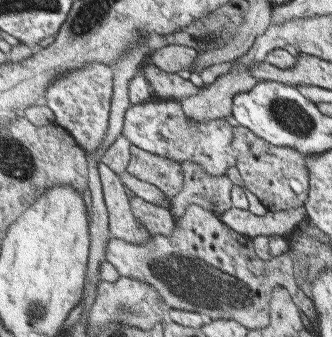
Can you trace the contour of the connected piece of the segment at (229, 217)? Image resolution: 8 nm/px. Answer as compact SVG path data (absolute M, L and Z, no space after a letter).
M234 206L221 215L221 220L227 223L227 226L244 235L261 236L295 232L297 226L307 216L307 209L303 206L279 210L278 212L267 211L262 216L253 214L251 210L243 210Z

